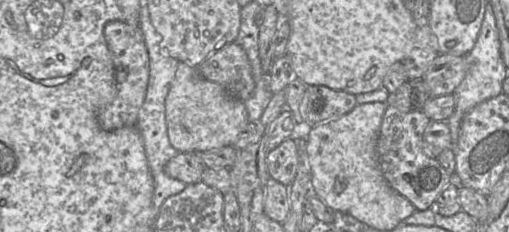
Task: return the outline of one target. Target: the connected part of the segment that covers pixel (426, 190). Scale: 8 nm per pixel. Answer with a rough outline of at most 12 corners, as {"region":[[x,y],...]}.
{"region":[[388,105],[378,138],[385,179],[419,211],[450,175],[424,151],[430,119]]}

